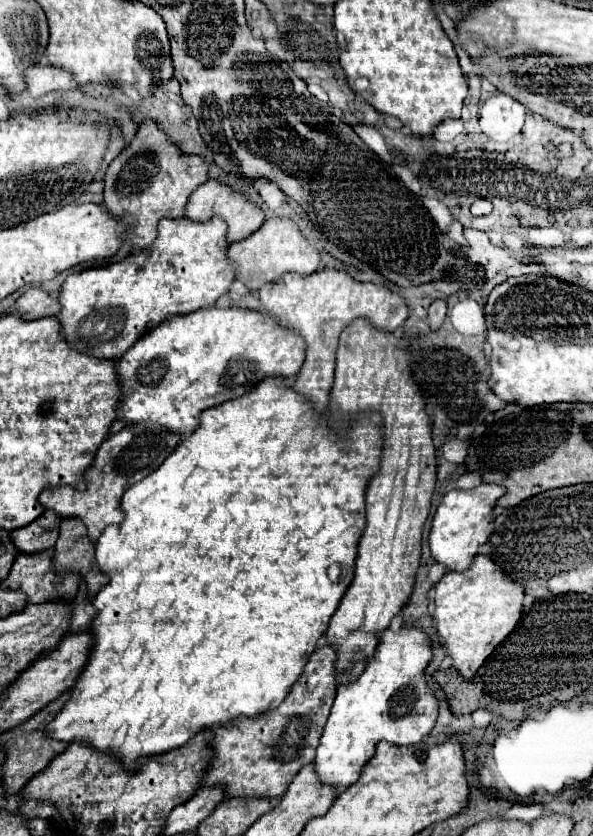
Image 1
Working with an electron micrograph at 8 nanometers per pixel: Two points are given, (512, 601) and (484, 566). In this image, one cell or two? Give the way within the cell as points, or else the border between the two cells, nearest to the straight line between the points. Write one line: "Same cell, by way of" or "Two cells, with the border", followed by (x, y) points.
Same cell, by way of (510, 600)

